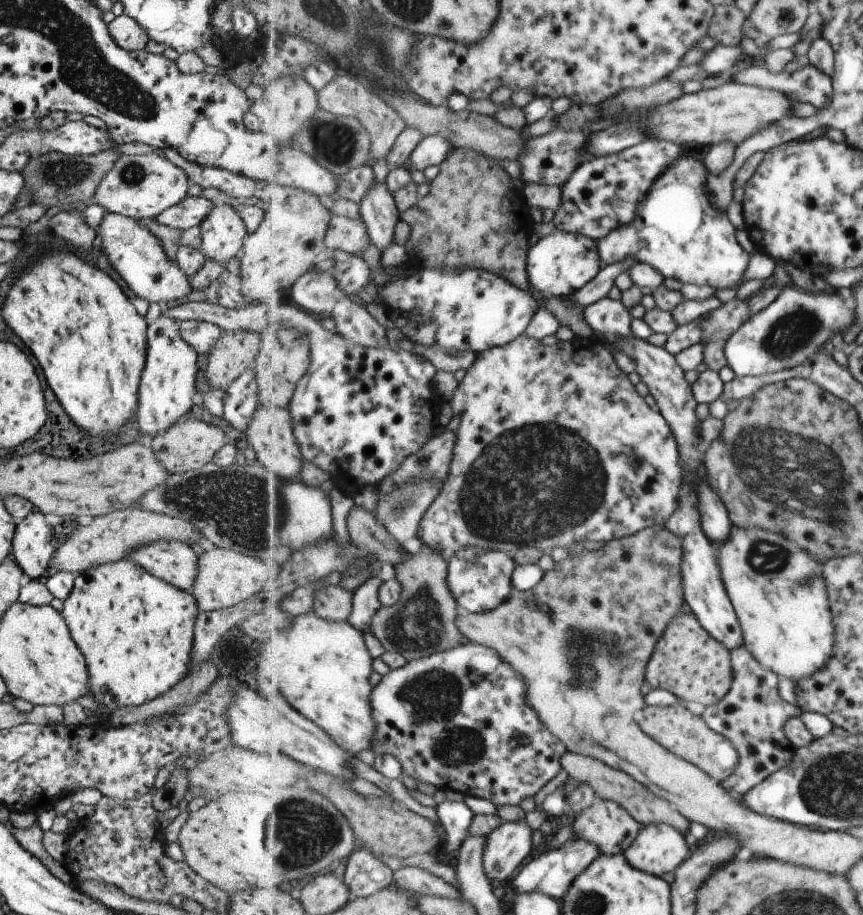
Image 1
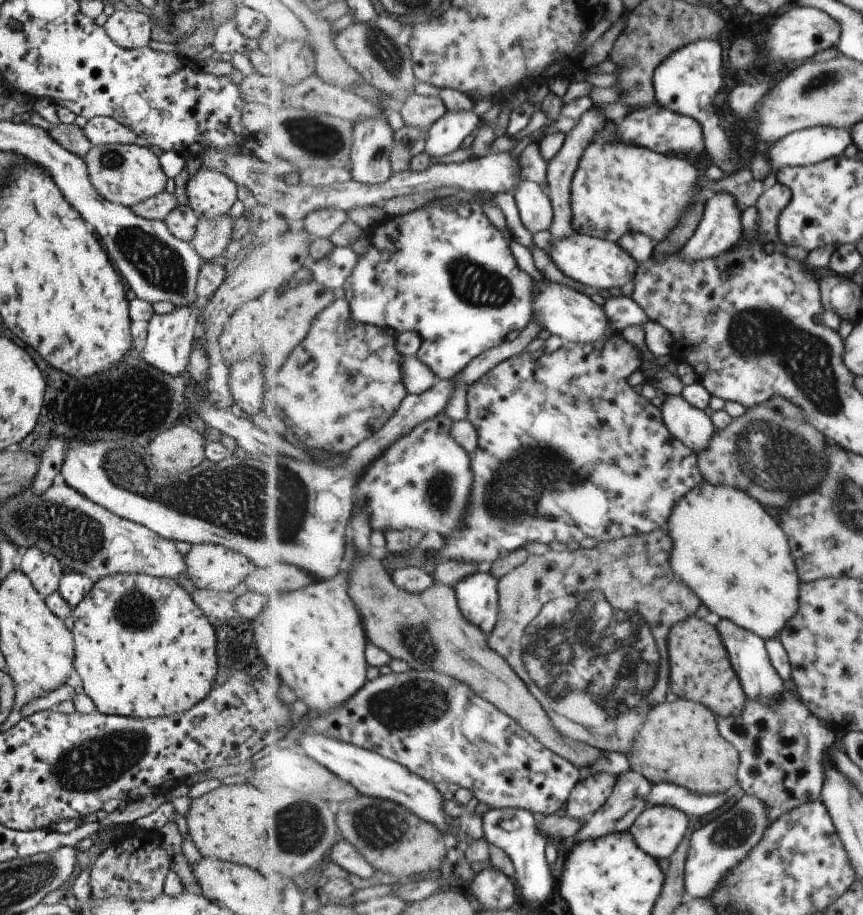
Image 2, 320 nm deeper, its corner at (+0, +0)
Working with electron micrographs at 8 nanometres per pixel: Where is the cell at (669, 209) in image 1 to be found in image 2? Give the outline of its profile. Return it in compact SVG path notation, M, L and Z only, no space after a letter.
M610 119L606 122L606 125L597 133L597 136L592 140L592 143L585 149L583 156L579 161L576 173L573 177L572 191L571 191L571 204L572 211L574 214L574 227L577 233L584 235L591 235L592 237L599 237L602 239L611 239L612 241L619 242L620 238L625 233L630 232L642 232L643 234L649 235L652 241L655 243L663 242L670 234L671 231L677 226L678 220L685 214L689 203L692 201L693 195L697 189L704 187L705 179L701 176L701 172L697 171L697 168L687 162L685 158L677 158L674 156L667 156L650 148L643 148L642 146L636 145L635 143L625 142L620 137L620 125L617 125Z

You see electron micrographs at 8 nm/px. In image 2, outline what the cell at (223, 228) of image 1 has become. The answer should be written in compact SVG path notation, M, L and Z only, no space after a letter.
M201 166L187 179L184 189L187 204L197 217L221 216L229 211L231 204L235 202L238 196L243 195L243 191L238 189L236 184L229 180L225 174L218 170Z

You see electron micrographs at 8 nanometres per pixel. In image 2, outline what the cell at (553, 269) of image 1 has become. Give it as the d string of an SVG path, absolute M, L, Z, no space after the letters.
M581 233L563 240L553 238L549 258L565 276L601 292L609 288L623 288L627 282L633 282L639 265L621 242Z

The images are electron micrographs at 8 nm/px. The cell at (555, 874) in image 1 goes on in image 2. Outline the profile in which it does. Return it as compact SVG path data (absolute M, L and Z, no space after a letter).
M630 768L628 771L620 773L617 778L618 781L609 801L587 820L586 825L575 839L565 841L567 845L570 845L570 843L574 845L577 841L601 838L606 834L627 832L634 825L635 819L649 807L646 798L648 792L651 792L653 783L646 776Z

